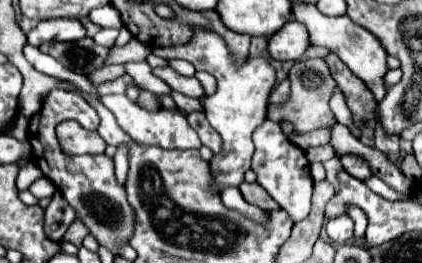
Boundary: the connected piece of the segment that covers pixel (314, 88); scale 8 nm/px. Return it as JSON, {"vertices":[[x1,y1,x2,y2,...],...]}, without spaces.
{"vertices":[[308,59,308,61,296,61,294,67,290,69,290,81,292,81,292,91,288,101,280,105,270,105,268,117,276,123,282,119,288,119,294,123,298,133,308,133,324,125,334,125,336,119,328,107,328,99,332,95,332,89,336,87,336,81,332,79,326,63,322,59]]}

